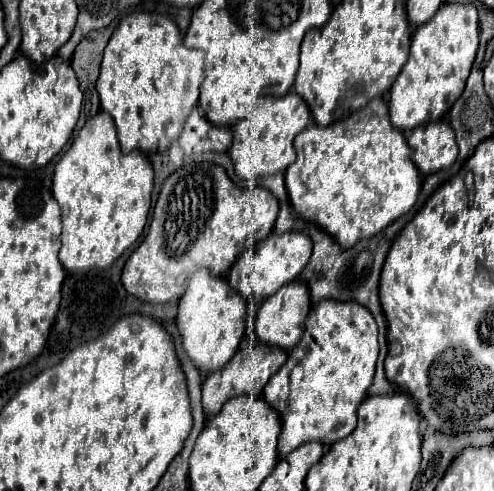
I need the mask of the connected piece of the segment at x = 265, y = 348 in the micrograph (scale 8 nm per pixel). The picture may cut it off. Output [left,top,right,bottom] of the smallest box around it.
[202,344,286,418]

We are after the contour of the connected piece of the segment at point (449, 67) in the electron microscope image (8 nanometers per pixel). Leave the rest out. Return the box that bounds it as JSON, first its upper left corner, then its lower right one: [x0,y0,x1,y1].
[390,4,478,130]

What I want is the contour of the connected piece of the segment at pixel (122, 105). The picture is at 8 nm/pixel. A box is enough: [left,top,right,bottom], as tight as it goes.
[96,12,204,154]

